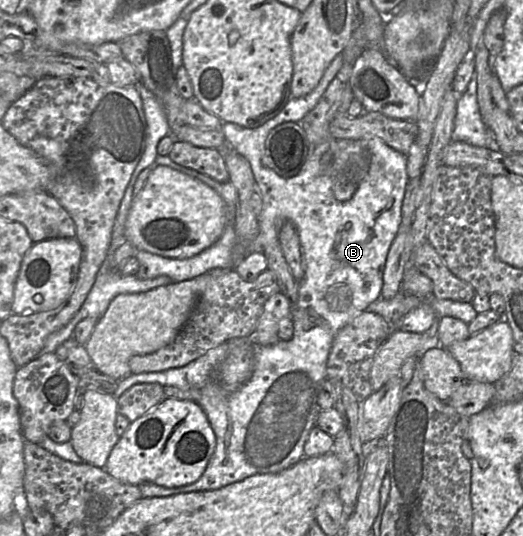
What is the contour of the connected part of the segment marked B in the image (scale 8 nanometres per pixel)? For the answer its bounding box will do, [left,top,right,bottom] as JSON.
[113,53,409,498]

